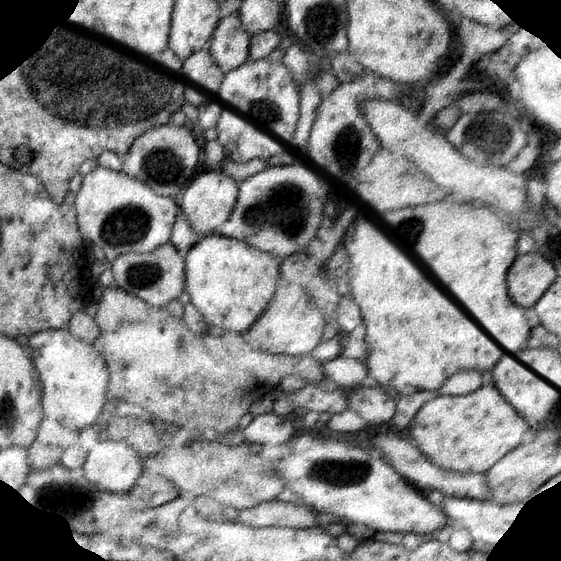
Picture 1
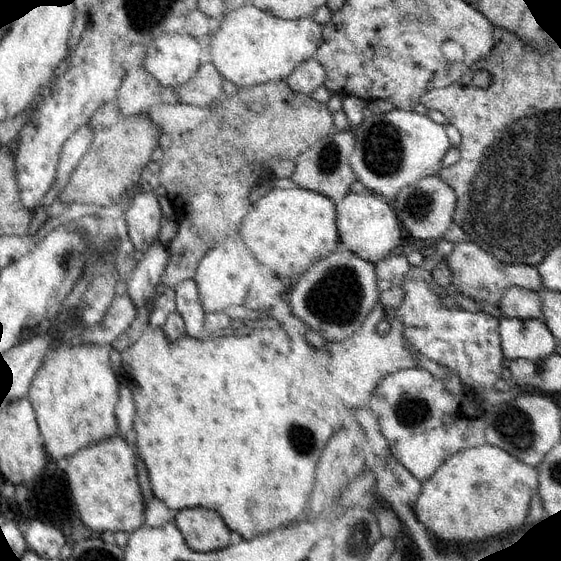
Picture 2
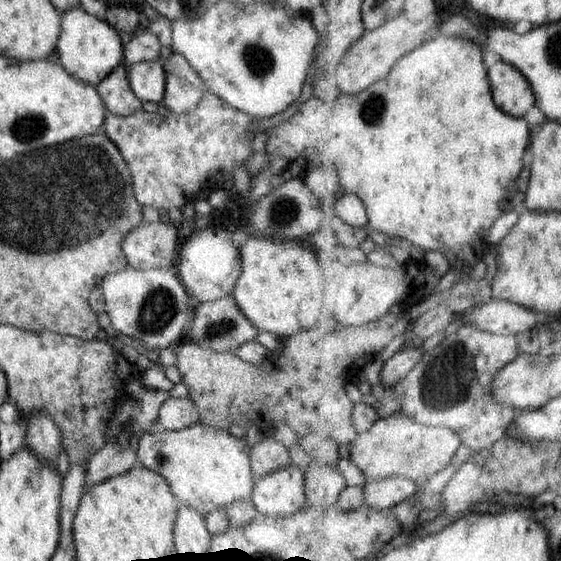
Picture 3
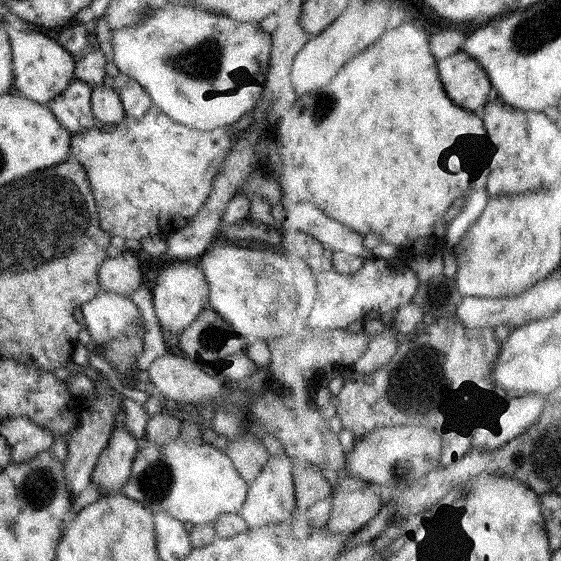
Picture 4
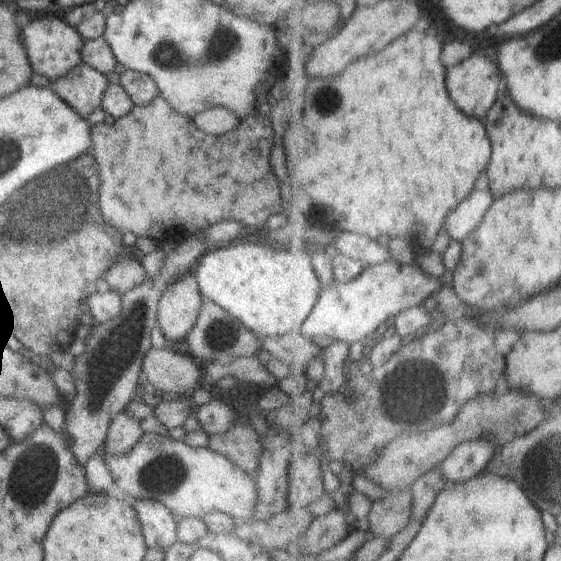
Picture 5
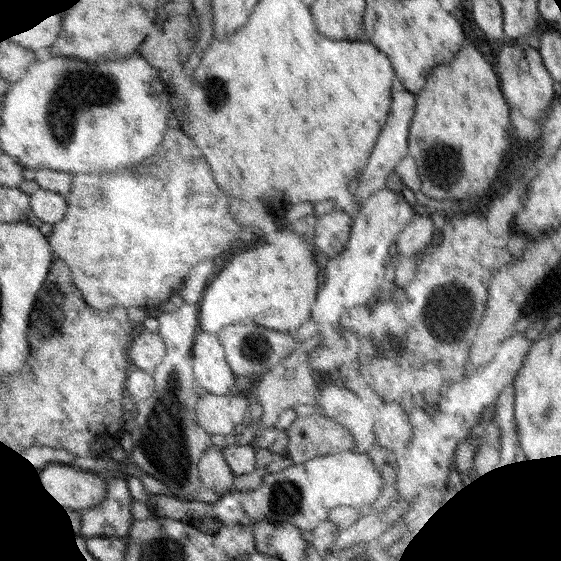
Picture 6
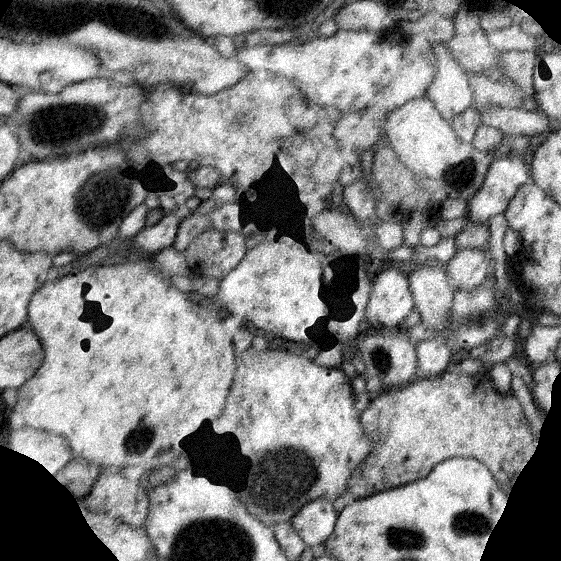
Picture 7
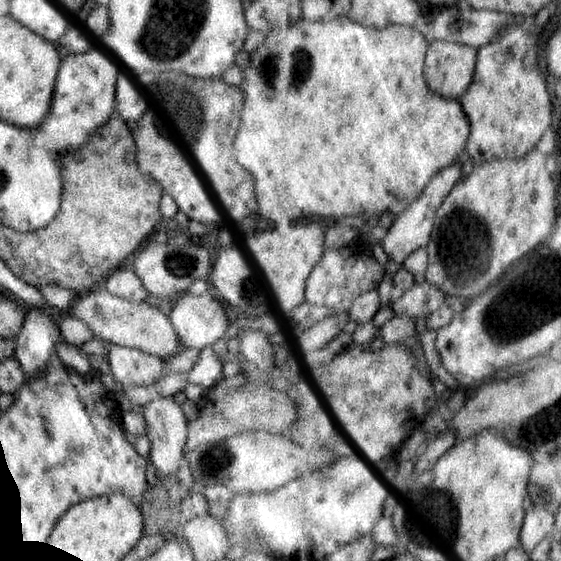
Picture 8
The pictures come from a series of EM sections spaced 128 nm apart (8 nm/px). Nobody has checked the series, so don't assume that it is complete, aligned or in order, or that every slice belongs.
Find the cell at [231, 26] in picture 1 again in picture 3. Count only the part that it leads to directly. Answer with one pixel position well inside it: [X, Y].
[147, 80]

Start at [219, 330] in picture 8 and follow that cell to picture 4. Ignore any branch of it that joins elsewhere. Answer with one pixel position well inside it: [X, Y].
[181, 292]

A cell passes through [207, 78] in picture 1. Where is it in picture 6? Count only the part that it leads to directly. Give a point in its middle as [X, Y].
[4, 204]

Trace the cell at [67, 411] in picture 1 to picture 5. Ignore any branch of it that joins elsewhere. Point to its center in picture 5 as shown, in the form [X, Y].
[189, 482]

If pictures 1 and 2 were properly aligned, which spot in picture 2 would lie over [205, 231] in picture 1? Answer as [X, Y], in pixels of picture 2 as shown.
[348, 219]

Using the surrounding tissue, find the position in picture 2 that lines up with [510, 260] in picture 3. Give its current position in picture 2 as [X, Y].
[113, 391]

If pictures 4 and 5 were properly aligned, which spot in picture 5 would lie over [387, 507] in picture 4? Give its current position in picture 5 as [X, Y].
[380, 517]

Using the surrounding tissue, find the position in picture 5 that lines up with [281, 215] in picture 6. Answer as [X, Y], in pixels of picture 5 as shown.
[314, 224]

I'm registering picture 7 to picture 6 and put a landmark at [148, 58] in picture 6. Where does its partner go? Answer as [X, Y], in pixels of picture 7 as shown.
[140, 498]

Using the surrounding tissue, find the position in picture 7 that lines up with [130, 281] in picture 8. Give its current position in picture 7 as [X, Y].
[421, 362]

